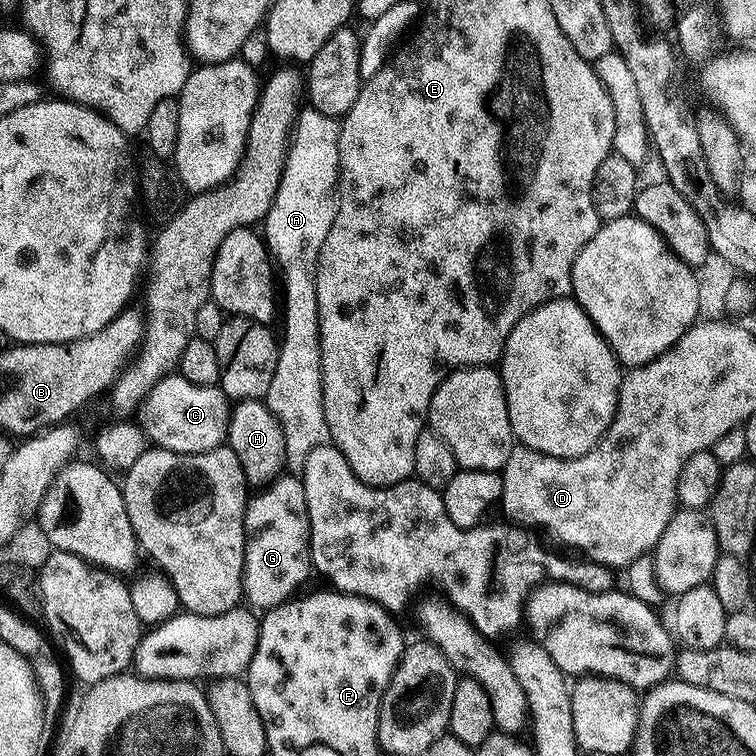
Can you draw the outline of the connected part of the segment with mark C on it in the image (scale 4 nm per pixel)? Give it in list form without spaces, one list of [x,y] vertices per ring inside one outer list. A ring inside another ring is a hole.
[[[178,374],[163,376],[138,409],[138,424],[155,447],[178,454],[198,454],[221,447],[228,439],[230,401],[219,387],[194,386]]]

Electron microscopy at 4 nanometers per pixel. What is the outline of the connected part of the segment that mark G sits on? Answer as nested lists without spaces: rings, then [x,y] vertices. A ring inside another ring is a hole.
[[[280,474],[276,476],[267,486],[261,487],[260,492],[251,497],[248,502],[248,509],[244,515],[244,526],[249,533],[255,534],[260,532],[257,536],[253,535],[246,545],[244,553],[244,578],[246,581],[246,596],[250,601],[252,599],[251,607],[256,610],[267,610],[269,608],[276,608],[280,604],[285,604],[287,600],[293,599],[301,591],[300,587],[308,580],[308,575],[313,575],[314,569],[312,567],[312,547],[310,546],[310,518],[306,510],[306,494],[304,493],[304,482],[299,475],[296,474]]]

